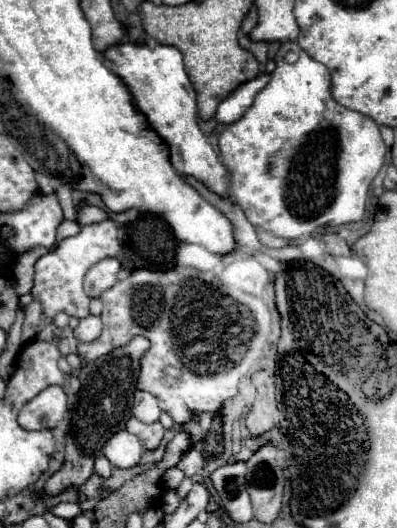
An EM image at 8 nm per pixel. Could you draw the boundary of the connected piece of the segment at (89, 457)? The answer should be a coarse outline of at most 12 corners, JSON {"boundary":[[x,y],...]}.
{"boundary":[[145,337],[85,363],[63,467],[45,493],[79,487],[125,429]]}

